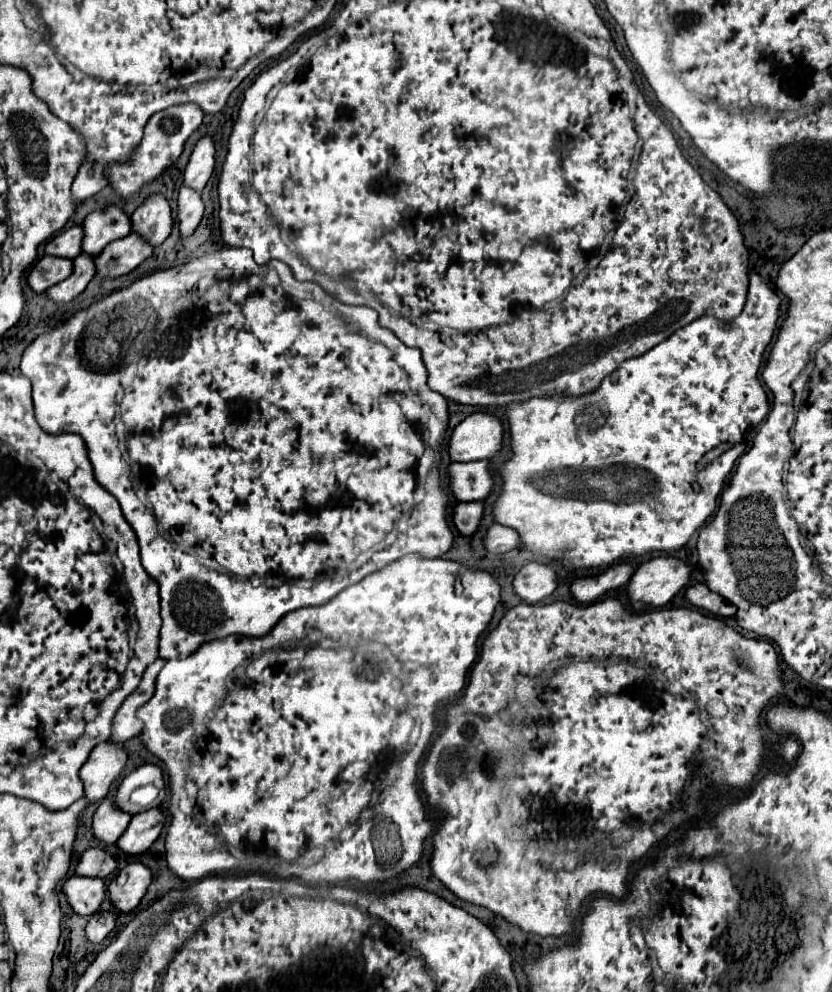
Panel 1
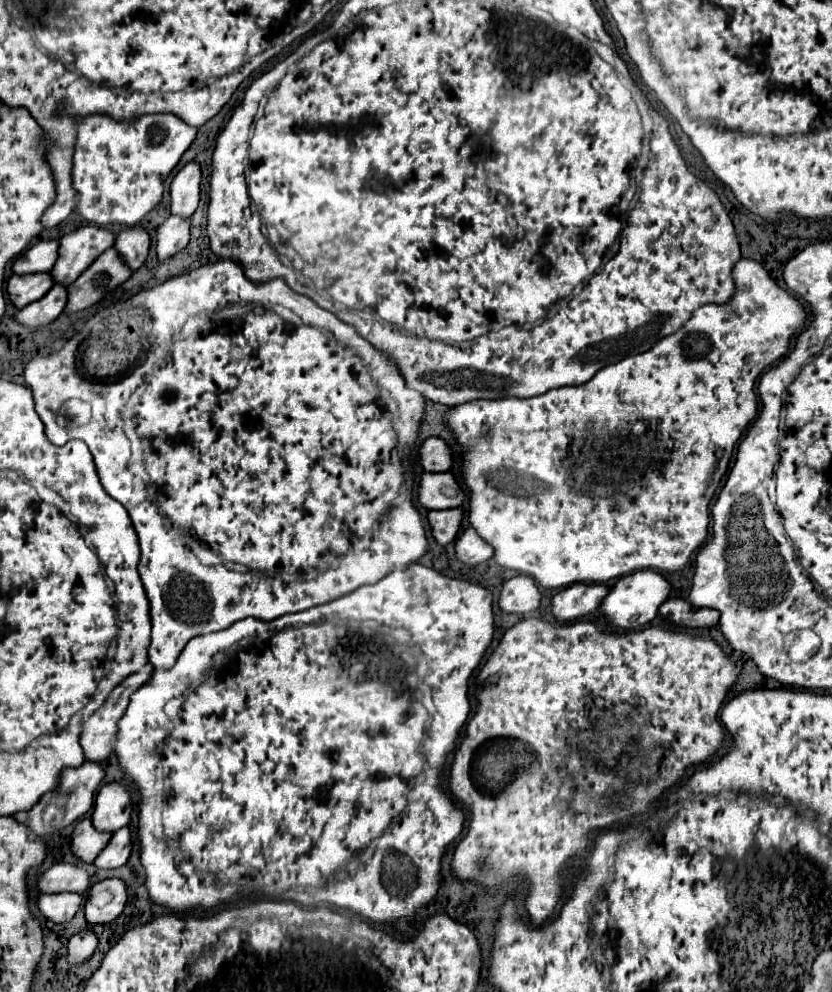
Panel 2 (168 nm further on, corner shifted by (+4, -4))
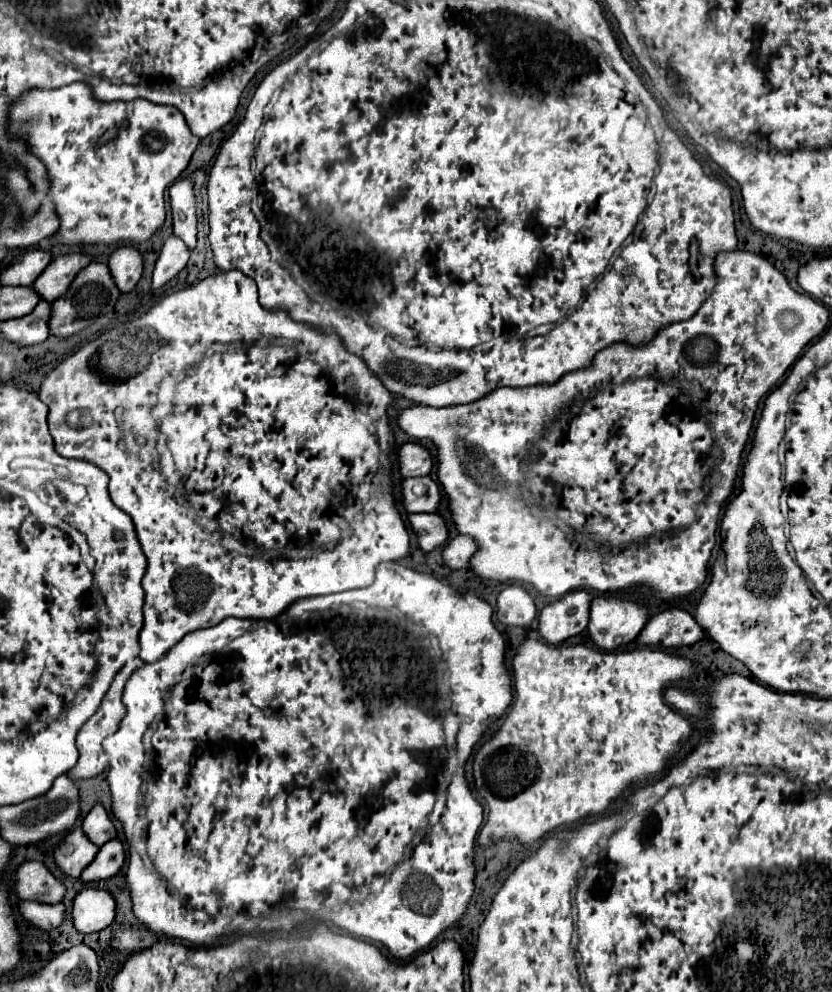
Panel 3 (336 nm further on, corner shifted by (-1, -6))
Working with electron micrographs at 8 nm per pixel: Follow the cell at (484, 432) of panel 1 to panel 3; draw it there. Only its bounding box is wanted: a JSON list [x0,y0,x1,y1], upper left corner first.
[400,442,432,478]

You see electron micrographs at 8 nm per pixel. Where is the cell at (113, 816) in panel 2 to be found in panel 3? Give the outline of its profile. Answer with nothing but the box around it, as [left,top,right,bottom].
[82,804,116,846]

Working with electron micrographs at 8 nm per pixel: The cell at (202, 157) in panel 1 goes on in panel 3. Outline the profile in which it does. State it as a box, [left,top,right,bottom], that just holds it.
[170,178,196,248]

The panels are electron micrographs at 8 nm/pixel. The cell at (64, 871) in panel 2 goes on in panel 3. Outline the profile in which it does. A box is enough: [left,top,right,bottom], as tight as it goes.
[16,862,66,904]

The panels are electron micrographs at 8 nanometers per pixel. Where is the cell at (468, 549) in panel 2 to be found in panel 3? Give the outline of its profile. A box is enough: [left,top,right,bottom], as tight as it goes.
[442,534,478,570]

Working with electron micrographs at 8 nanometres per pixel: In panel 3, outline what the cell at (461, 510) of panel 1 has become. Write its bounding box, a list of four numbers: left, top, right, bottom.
[410,514,448,552]

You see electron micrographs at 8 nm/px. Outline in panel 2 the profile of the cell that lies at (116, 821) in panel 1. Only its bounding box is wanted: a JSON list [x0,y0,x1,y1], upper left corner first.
[71,818,111,864]

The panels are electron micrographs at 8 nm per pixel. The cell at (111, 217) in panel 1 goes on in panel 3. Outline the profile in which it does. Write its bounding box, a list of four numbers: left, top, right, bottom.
[34,252,92,300]

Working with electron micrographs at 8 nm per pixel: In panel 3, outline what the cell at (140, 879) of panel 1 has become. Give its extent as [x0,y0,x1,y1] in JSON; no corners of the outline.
[72,888,116,934]

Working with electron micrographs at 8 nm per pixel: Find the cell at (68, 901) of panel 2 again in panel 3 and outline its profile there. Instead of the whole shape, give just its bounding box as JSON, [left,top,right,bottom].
[20,900,66,930]

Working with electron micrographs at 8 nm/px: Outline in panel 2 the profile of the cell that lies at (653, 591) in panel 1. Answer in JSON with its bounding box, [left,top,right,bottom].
[599,570,671,630]

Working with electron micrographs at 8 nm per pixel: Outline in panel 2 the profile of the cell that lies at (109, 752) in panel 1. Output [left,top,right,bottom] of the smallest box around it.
[13,762,103,836]

